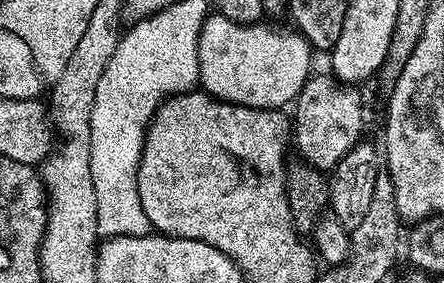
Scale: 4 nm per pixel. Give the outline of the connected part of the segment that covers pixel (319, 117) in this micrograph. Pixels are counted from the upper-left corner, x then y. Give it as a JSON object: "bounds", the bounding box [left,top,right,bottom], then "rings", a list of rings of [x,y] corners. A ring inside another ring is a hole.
{"bounds":[294,74,364,173],"rings":[[[313,74],[300,90],[294,110],[294,147],[300,150],[299,158],[321,173],[328,173],[339,166],[346,153],[361,142],[364,131],[364,107],[360,104],[359,90],[345,85],[331,74]]]}

